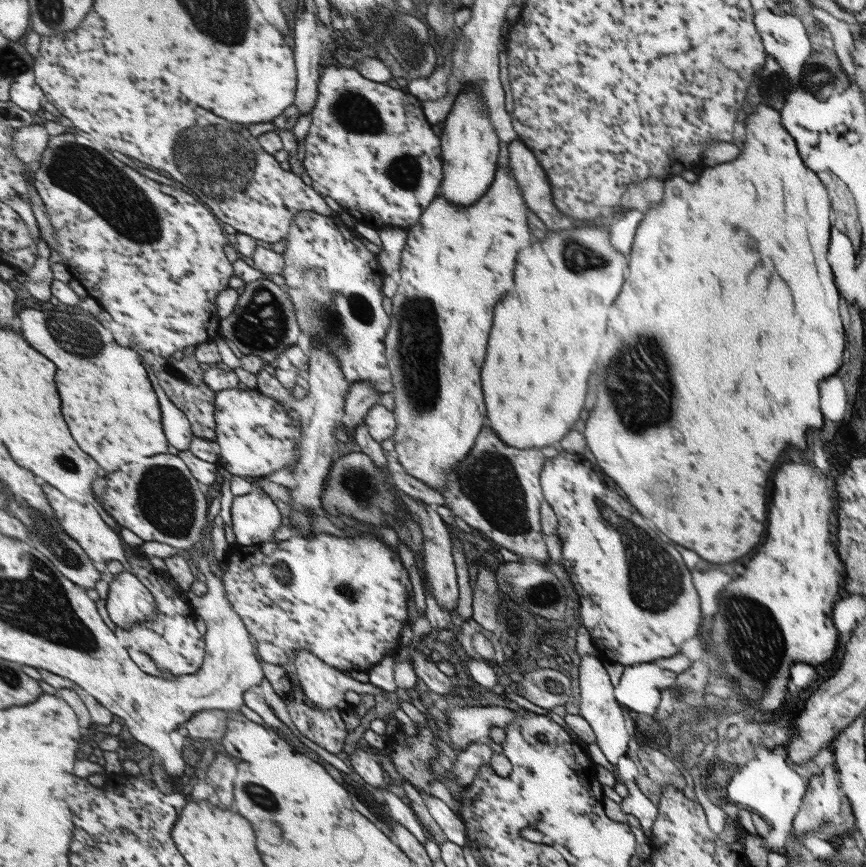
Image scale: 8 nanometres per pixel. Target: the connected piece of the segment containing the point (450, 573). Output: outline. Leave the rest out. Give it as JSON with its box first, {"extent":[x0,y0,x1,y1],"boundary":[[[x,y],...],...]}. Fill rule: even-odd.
{"extent":[408,497,458,611],"boundary":[[[408,497],[408,506],[413,508],[413,516],[420,525],[424,536],[424,570],[428,578],[428,584],[434,592],[434,596],[442,608],[452,611],[457,608],[458,602],[458,584],[456,584],[456,566],[454,566],[454,558],[452,558],[452,538],[448,528],[442,524],[442,518],[434,512],[434,505],[428,505],[418,499]]]}

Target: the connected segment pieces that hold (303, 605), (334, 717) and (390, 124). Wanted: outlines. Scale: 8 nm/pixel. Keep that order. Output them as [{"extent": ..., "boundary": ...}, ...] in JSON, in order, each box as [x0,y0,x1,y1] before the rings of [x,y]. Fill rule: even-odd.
[{"extent":[223,517,412,672],"boundary":[[[294,517],[293,521],[295,521],[297,525],[293,527],[305,535],[299,535],[286,541],[270,541],[256,546],[244,546],[238,542],[231,546],[230,555],[225,564],[226,568],[223,580],[229,597],[234,603],[235,610],[242,616],[242,619],[247,624],[248,630],[251,630],[257,642],[271,642],[284,650],[290,650],[290,652],[292,652],[292,650],[310,650],[316,653],[322,660],[325,660],[328,664],[335,666],[341,671],[357,670],[360,672],[368,672],[385,656],[394,655],[400,648],[398,644],[398,640],[400,640],[400,630],[402,630],[404,624],[408,622],[408,600],[410,600],[410,590],[412,590],[408,572],[406,572],[406,568],[402,566],[400,558],[398,558],[386,544],[382,544],[382,542],[376,540],[376,538],[370,538],[370,536],[340,538],[340,536],[330,535],[329,533],[316,533],[313,529],[310,530],[310,532],[304,532],[304,530],[300,528],[296,517]]]},{"extent":[281,687,350,754],"boundary":[[[294,687],[287,694],[281,696],[284,700],[291,720],[298,730],[313,742],[336,754],[340,754],[346,746],[346,740],[350,736],[347,722],[344,720],[343,711],[340,708],[330,710],[316,710],[302,702],[286,702],[286,698],[294,692]],[[308,718],[310,720],[304,720]]]},{"extent":[304,66,445,230],"boundary":[[[324,66],[320,97],[312,116],[315,119],[306,138],[304,162],[314,188],[324,197],[336,198],[351,219],[373,229],[396,226],[408,230],[415,226],[424,209],[439,196],[445,178],[441,140],[432,132],[418,97],[394,90],[385,83],[367,80],[355,67]]]}]

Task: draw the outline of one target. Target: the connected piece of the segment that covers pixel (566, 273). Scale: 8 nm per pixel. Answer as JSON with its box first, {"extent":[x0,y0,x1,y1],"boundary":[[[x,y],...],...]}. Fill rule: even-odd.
{"extent":[484,226,628,450],"boundary":[[[604,226],[548,232],[546,240],[540,240],[532,248],[526,248],[524,256],[520,256],[520,268],[516,268],[516,290],[508,292],[508,300],[504,300],[504,304],[500,304],[500,312],[496,312],[496,332],[492,332],[492,352],[488,352],[488,364],[484,364],[484,396],[488,396],[488,420],[491,420],[489,426],[508,446],[520,450],[553,446],[574,428],[584,408],[588,376],[598,360],[600,338],[606,334],[606,314],[622,290],[626,268],[628,268],[626,258],[612,246],[610,233]]]}

